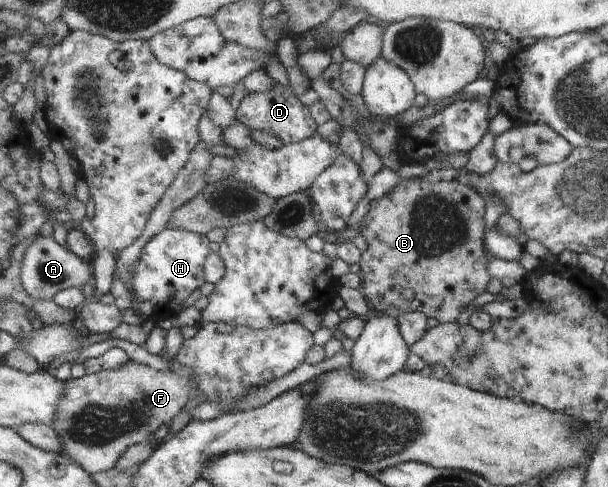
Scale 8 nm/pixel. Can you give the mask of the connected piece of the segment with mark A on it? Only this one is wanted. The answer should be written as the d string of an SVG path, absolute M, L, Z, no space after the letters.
M39 234L26 249L20 268L20 280L29 297L35 300L51 301L59 292L72 287L91 288L93 269L91 262L79 259L77 255L72 251L67 251L52 237L45 238Z

